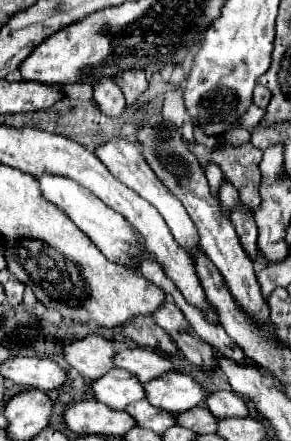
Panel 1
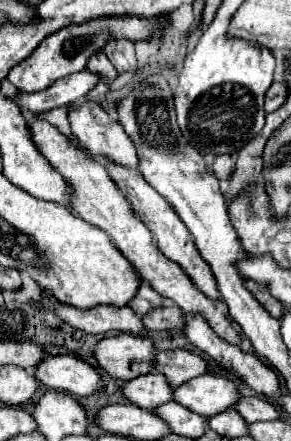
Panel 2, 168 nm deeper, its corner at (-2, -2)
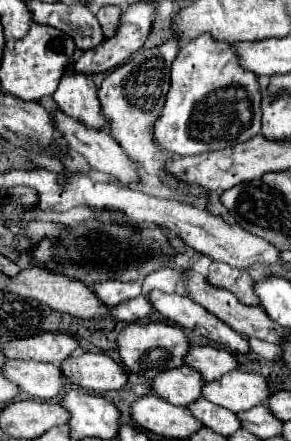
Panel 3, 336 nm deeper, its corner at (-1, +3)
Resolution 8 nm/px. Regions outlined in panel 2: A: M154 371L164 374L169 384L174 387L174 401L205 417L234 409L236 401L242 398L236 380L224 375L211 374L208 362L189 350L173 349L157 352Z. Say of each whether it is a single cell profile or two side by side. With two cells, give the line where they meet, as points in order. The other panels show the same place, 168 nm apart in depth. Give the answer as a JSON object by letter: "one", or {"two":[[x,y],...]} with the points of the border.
{"A":{"two":[[210,373],[198,375],[174,389]]}}

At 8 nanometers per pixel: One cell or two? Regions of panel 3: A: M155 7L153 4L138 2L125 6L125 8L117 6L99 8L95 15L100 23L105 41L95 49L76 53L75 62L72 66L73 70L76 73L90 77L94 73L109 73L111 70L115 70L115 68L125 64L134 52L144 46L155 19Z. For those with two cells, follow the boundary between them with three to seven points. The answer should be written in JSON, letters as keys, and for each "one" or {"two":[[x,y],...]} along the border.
{"A":{"two":[[123,8],[118,17],[116,33],[105,40]]}}

